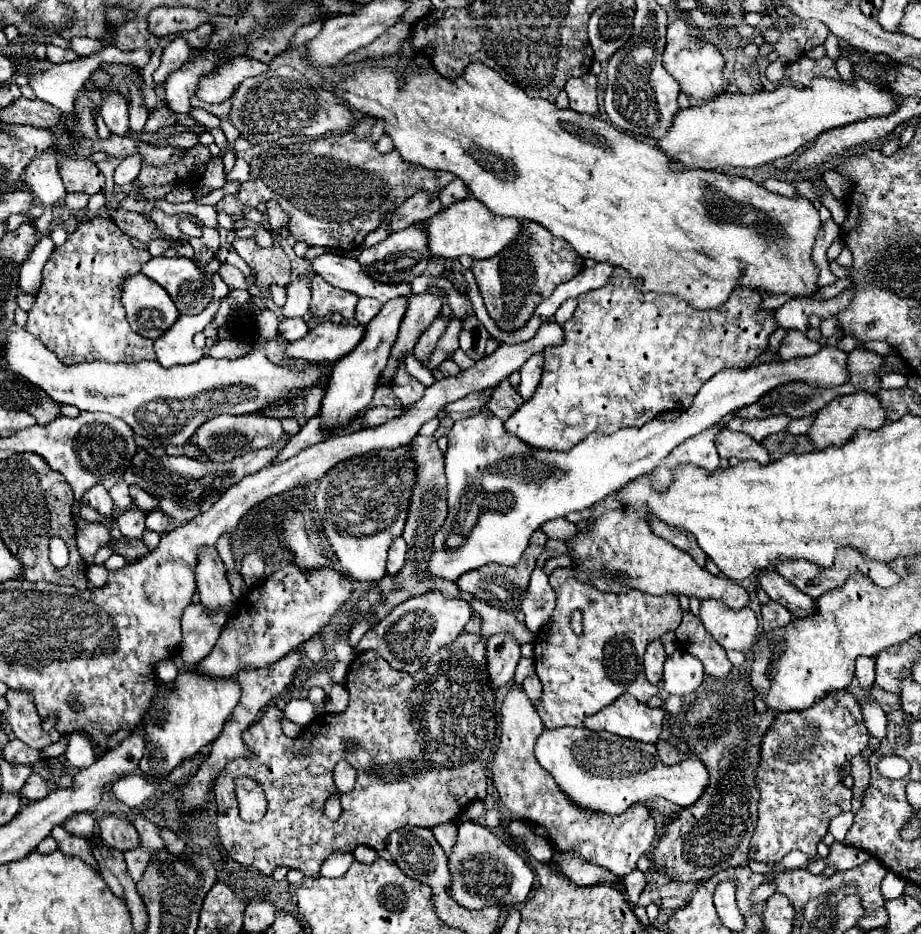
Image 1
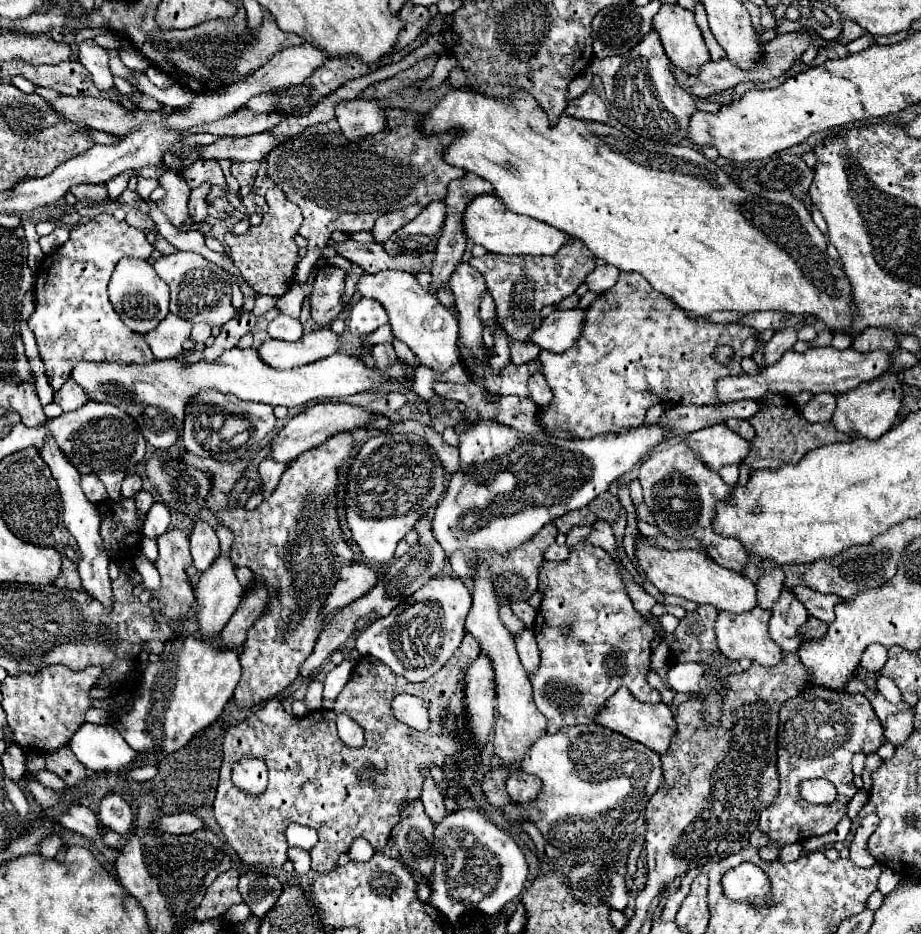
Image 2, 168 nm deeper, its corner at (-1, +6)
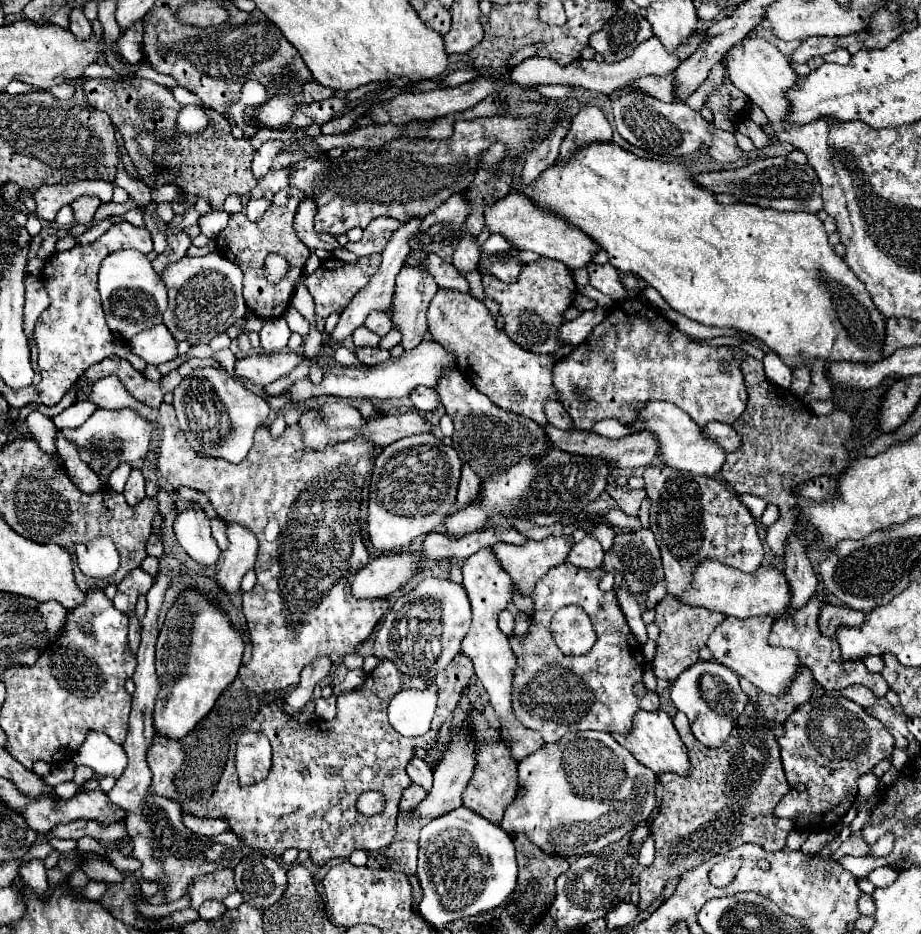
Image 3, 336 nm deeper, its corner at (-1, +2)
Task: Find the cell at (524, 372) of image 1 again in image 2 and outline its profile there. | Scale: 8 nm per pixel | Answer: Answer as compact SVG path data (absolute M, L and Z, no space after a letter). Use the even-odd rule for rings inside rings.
M541 373L533 375L529 379L529 393L531 393L531 399L541 407L541 405L549 405L551 401L551 389L545 381L545 377Z

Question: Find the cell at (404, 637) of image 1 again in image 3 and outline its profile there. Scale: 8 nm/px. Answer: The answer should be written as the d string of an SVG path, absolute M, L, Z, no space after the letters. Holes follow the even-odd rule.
M427 577L413 591L401 595L375 633L375 657L389 659L401 673L423 677L427 683L435 679L461 651L461 639L471 625L471 605L463 585L449 579Z

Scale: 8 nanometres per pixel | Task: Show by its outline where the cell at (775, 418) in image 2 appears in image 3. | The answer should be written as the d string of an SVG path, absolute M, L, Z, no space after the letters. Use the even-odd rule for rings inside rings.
M753 357L741 363L747 385L747 409L733 423L733 429L741 435L743 443L735 453L727 455L721 469L723 479L735 493L749 493L774 503L781 509L777 523L767 527L765 543L775 553L777 561L785 561L785 541L789 537L789 525L793 525L793 489L803 481L841 473L851 459L847 441L855 437L855 421L845 411L837 409L831 415L817 417L807 403L793 395L789 389L773 385L763 371L763 365Z

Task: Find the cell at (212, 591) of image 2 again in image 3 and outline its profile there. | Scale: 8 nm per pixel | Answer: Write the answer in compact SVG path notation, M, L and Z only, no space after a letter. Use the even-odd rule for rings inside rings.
M227 525L229 549L221 553L215 565L215 583L227 595L241 593L243 575L253 569L257 557L257 539L241 525Z

